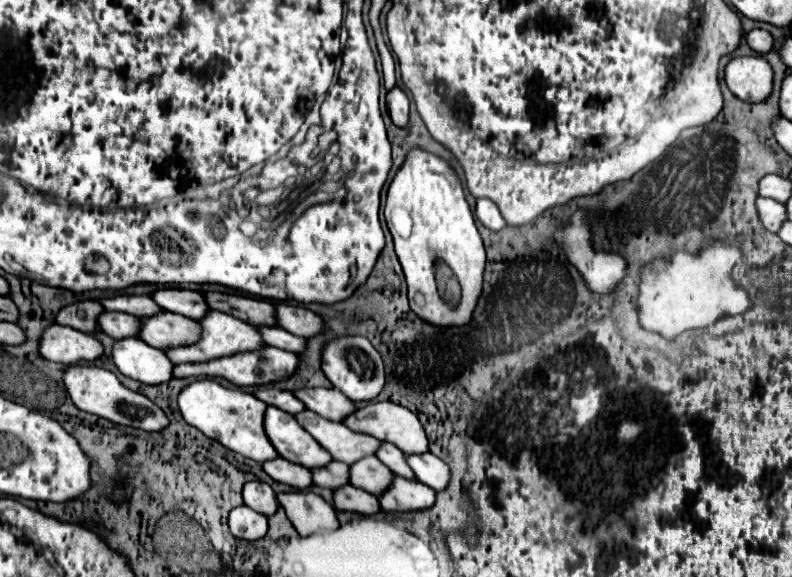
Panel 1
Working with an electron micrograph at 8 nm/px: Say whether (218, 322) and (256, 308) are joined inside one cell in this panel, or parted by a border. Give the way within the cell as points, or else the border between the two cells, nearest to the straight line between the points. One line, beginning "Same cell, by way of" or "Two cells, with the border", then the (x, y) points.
Two cells, with the border (209, 310), (216, 310), (228, 313), (228, 315), (232, 315), (232, 317), (240, 319), (240, 321), (245, 321), (246, 323), (255, 326)

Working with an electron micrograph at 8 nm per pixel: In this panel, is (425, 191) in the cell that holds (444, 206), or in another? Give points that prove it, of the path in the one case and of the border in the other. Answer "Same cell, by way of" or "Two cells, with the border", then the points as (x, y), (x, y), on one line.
Same cell, by way of (437, 198)

